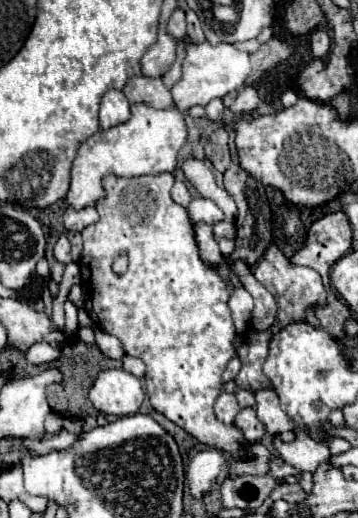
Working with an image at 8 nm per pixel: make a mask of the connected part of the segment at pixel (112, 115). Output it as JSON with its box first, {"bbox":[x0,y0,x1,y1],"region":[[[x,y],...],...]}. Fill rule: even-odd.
{"bbox":[100,89,130,127],"region":[[[118,89],[106,91],[100,101],[100,127],[114,127],[126,119],[130,119],[130,103],[126,95]]]}

